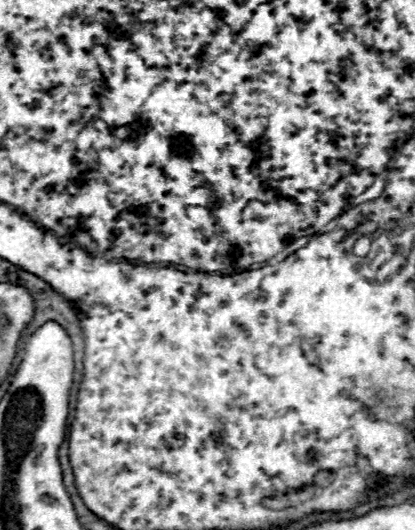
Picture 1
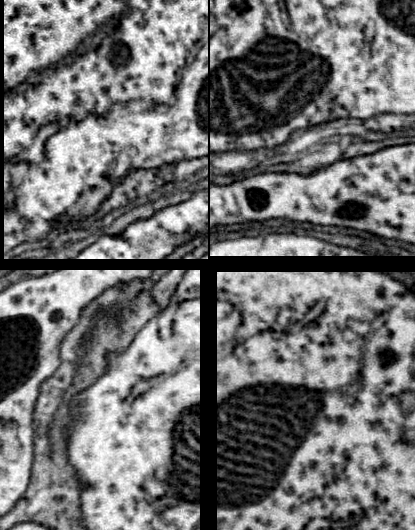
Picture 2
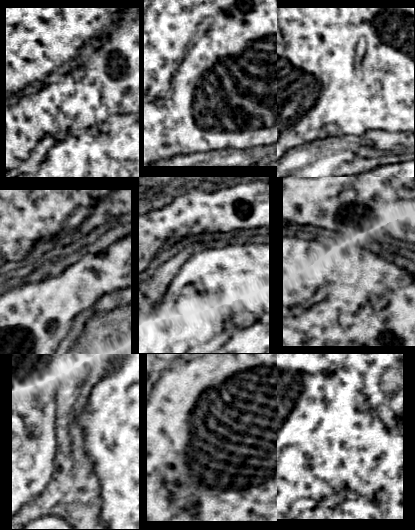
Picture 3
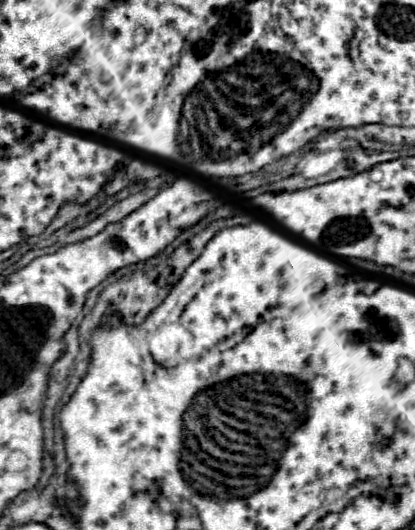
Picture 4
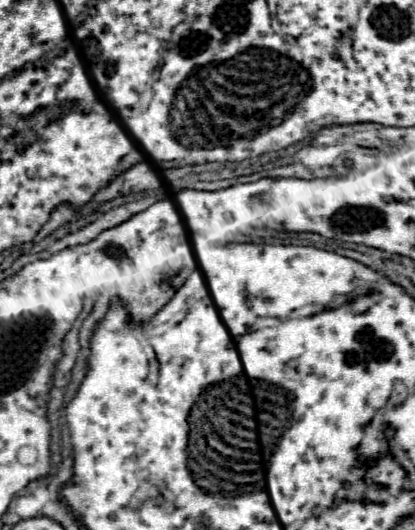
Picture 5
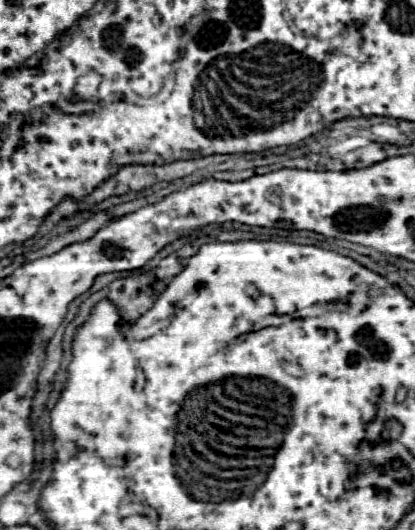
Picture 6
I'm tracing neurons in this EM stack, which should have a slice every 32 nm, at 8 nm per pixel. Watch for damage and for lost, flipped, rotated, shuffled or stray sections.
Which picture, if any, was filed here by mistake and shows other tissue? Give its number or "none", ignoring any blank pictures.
1

